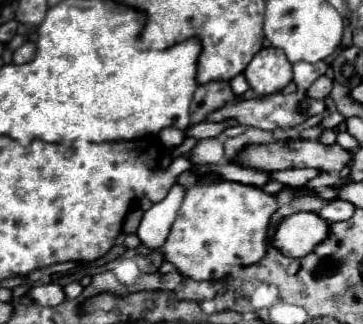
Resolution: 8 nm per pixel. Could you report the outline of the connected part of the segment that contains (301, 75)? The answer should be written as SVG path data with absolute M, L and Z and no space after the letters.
M301 61L301 63L293 65L293 73L295 73L293 81L297 83L299 89L309 89L315 79L325 75L325 71L327 71L327 63L325 61L319 61L319 63L303 63Z

